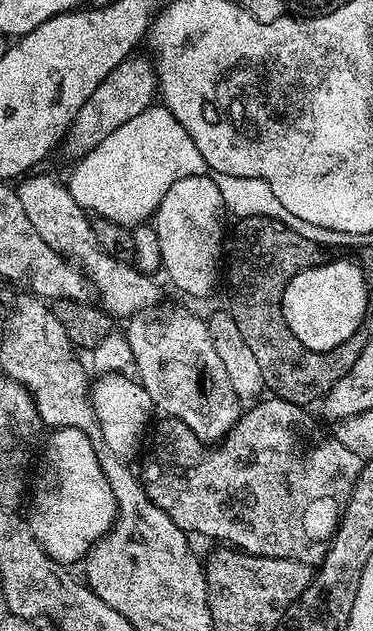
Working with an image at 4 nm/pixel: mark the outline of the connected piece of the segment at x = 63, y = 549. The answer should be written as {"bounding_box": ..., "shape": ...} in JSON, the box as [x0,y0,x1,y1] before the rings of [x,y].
{"bounding_box":[28,428,117,565],"shape":[[[60,428],[50,433],[45,440],[38,461],[38,477],[34,479],[30,501],[32,497],[32,511],[28,514],[28,522],[31,531],[39,545],[56,562],[63,565],[76,564],[83,560],[85,554],[112,529],[116,521],[117,501],[114,493],[110,490],[109,481],[101,469],[98,451],[95,444],[77,428]]]}

